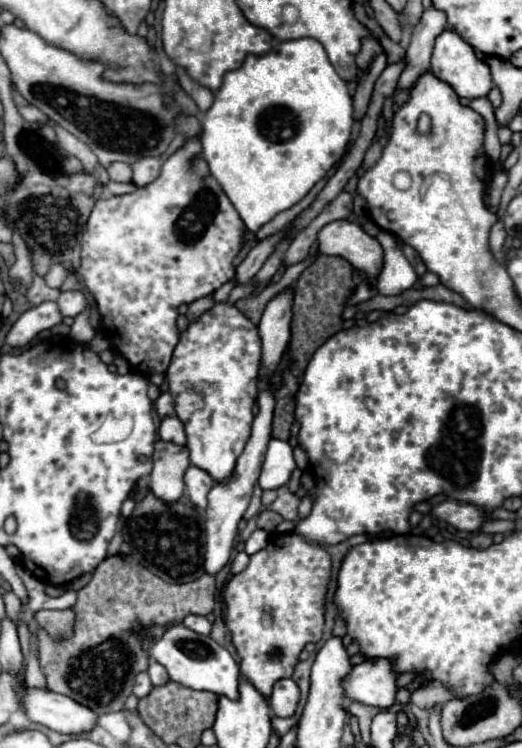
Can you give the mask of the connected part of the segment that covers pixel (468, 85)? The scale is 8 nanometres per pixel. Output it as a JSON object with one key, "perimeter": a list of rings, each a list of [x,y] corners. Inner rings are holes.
{"perimeter":[[[444,30],[438,38],[436,38],[436,44],[434,44],[434,52],[432,52],[432,72],[442,78],[444,82],[450,82],[450,86],[454,86],[456,94],[462,96],[462,98],[468,98],[468,100],[474,100],[474,98],[482,98],[486,96],[494,82],[490,78],[490,68],[484,60],[480,60],[474,52],[474,48],[464,42],[456,32],[452,30]]]}

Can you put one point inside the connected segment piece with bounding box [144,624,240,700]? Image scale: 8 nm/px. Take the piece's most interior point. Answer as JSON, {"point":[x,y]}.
{"point":[193,660]}

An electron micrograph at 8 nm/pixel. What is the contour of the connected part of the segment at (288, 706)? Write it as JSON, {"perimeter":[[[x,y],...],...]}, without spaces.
{"perimeter":[[[284,678],[274,684],[274,692],[270,696],[270,708],[274,716],[280,716],[280,718],[294,716],[298,702],[300,702],[300,688],[296,686],[294,680]]]}

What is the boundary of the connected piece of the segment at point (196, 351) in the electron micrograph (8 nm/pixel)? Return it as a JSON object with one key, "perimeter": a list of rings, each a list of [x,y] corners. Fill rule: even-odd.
{"perimeter":[[[226,302],[214,304],[212,310],[202,314],[198,322],[192,322],[186,332],[182,332],[180,342],[174,350],[170,368],[166,370],[168,392],[176,404],[176,416],[182,420],[186,430],[186,448],[190,450],[190,462],[196,468],[208,472],[216,482],[226,482],[234,474],[238,456],[250,436],[250,426],[254,420],[252,406],[258,396],[258,370],[260,370],[262,342],[258,338],[258,328],[236,308]]]}

